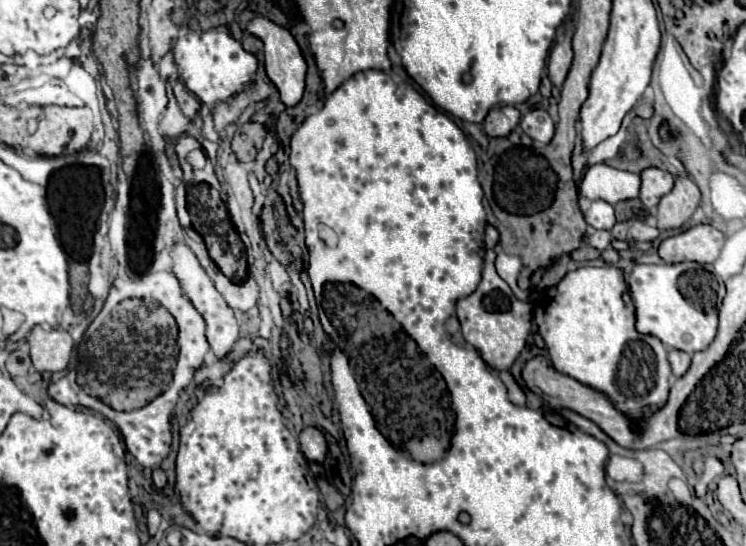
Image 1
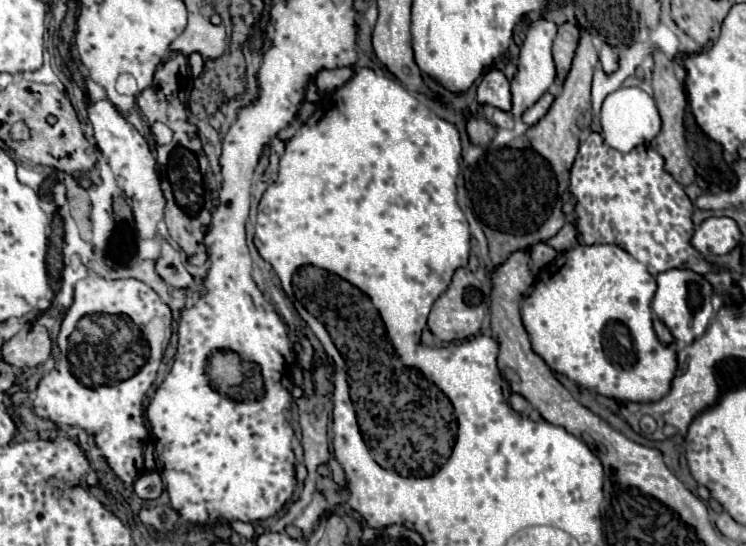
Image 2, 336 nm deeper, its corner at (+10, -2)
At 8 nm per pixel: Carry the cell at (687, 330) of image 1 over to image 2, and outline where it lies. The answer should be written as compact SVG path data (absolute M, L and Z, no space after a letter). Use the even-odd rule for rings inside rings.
M688 268L666 270L656 276L656 284L658 284L658 290L652 300L652 312L668 326L668 330L672 332L676 342L690 344L696 338L700 338L706 332L706 328L712 320L712 314L714 314L712 284L704 276L700 276Z

